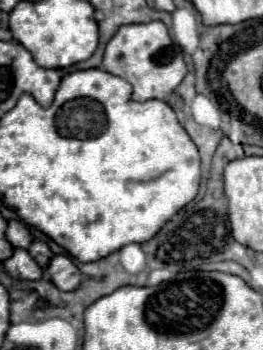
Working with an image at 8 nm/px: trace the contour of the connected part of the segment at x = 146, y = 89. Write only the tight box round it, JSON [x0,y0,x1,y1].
[102,21,186,101]

